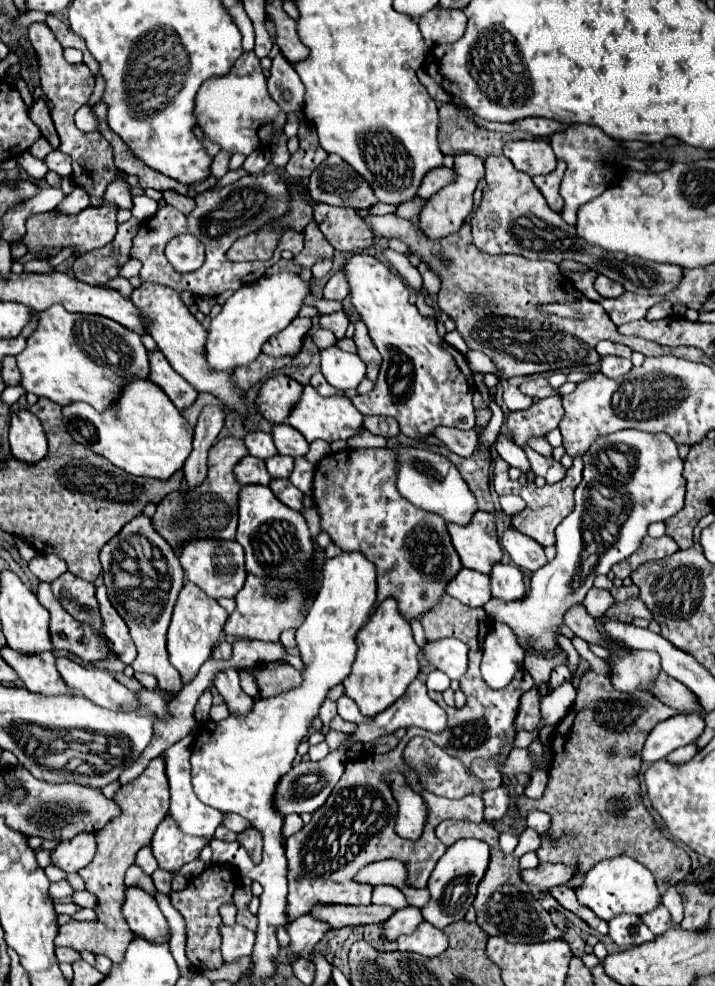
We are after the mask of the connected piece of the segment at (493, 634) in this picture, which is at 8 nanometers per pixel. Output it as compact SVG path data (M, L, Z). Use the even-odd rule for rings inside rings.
M494 622L486 636L480 672L490 688L504 688L524 664L524 652L514 640L514 632L502 622Z

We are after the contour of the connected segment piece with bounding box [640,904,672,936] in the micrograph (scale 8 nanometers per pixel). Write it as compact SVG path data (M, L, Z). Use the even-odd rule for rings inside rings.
M658 904L658 908L654 908L654 912L646 912L646 916L640 916L642 918L642 922L656 934L656 936L660 936L660 934L664 934L672 924L670 924L670 914L668 914L668 910L664 908L664 904Z

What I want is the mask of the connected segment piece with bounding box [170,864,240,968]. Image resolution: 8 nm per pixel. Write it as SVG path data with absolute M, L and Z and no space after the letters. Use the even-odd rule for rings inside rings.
M210 864L202 874L192 878L184 890L170 894L172 906L186 920L186 932L188 932L186 956L194 964L194 968L200 968L200 966L214 968L212 964L220 964L222 966L220 934L218 934L218 926L222 922L220 906L234 902L232 894L234 894L234 890L240 884L240 876L238 874L240 872L238 872L236 866L230 866L230 864Z

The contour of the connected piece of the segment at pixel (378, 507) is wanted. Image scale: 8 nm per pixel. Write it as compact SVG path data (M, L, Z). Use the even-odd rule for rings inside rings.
M356 448L340 450L320 460L314 472L312 498L320 514L320 528L330 534L332 542L342 550L360 550L364 556L374 560L378 568L378 602L392 596L398 600L400 612L406 620L420 618L422 612L432 608L444 594L444 586L462 568L458 554L446 532L446 522L438 514L418 510L396 490L396 460L386 448Z

